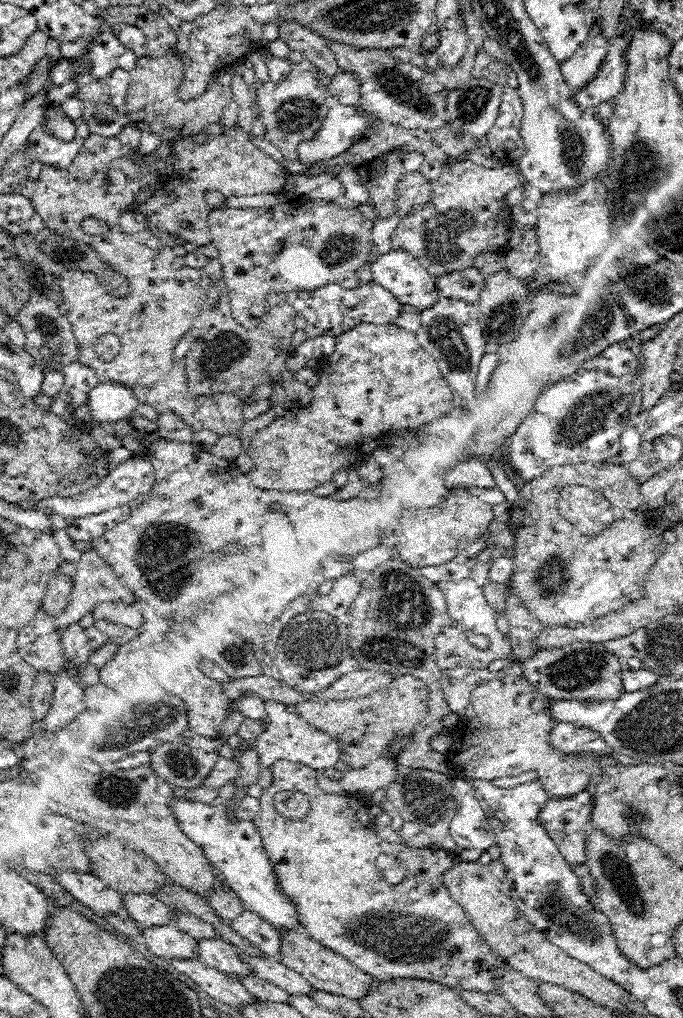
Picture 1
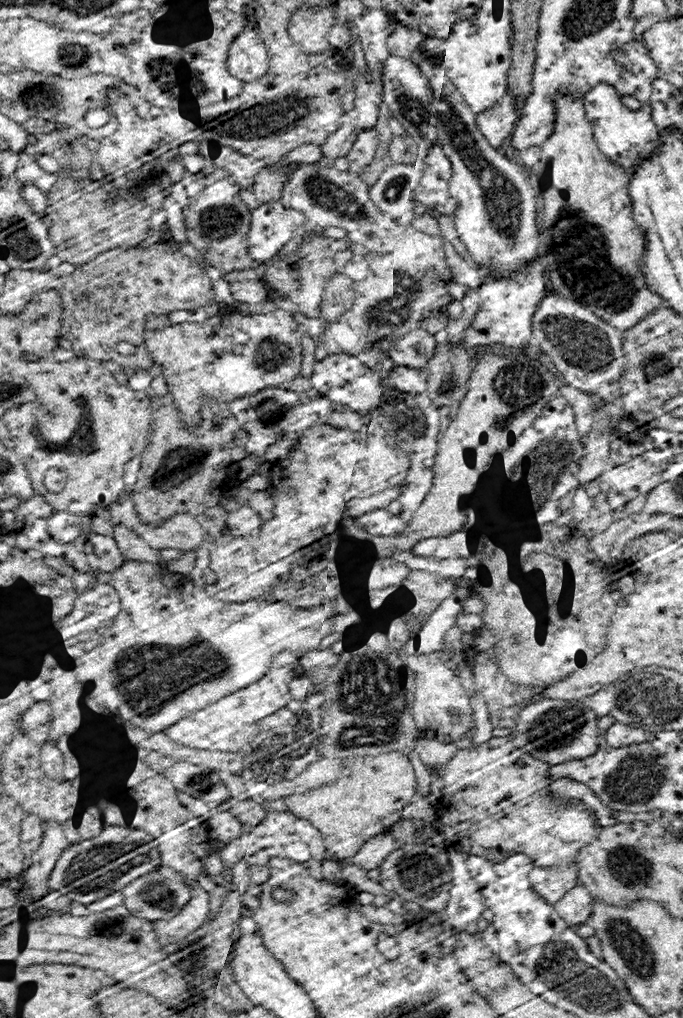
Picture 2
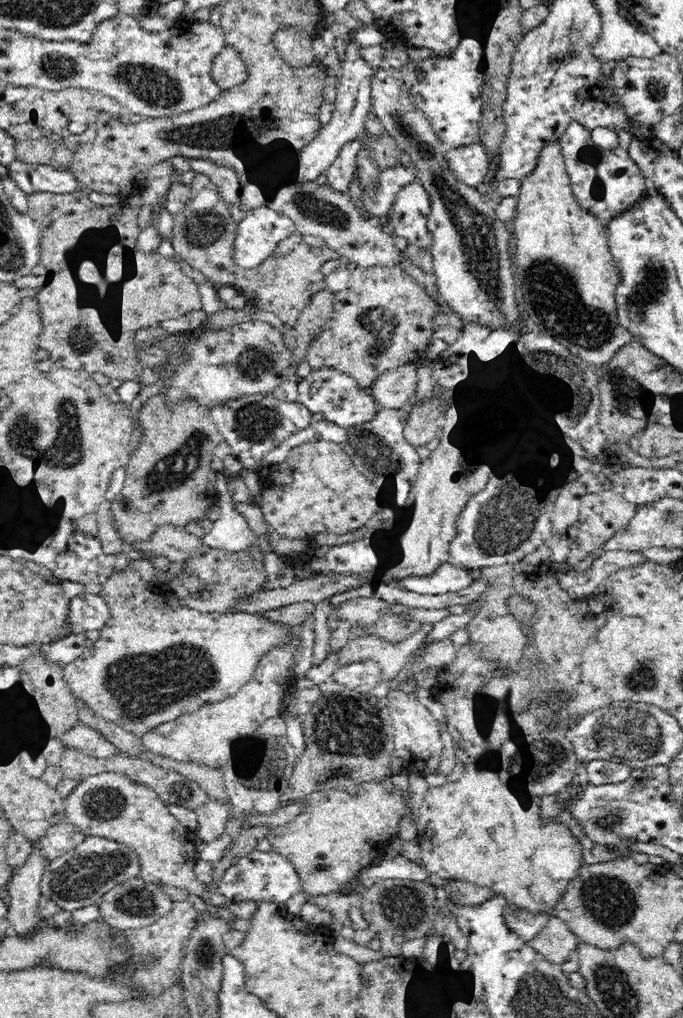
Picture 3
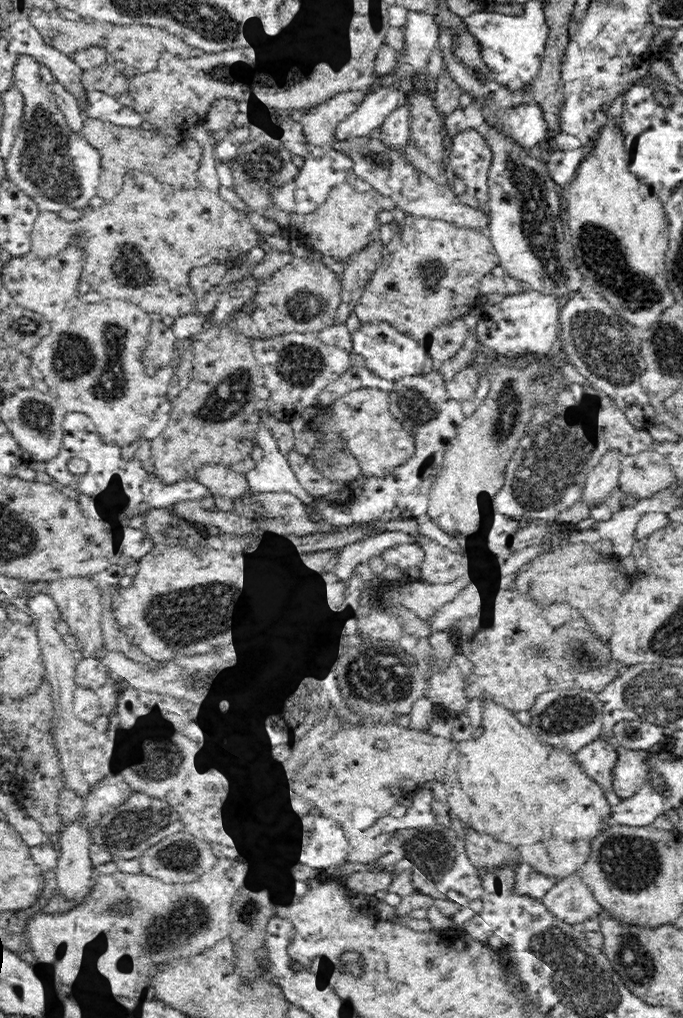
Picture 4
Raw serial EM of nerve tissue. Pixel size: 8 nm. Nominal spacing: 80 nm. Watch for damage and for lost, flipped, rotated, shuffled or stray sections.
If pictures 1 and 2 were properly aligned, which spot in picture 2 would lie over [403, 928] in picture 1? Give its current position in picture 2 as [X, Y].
[409, 1007]

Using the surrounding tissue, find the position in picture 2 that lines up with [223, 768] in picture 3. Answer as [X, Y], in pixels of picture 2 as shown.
[238, 759]

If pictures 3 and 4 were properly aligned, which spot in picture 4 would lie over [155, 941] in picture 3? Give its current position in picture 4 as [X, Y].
[200, 898]

